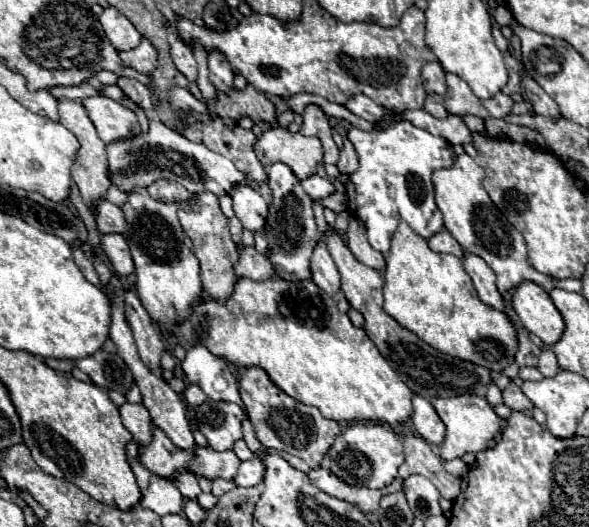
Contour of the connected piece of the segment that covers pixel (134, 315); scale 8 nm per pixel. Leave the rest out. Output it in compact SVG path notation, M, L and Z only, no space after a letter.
M127 288L123 292L123 298L125 298L125 318L127 318L129 328L133 330L135 344L139 348L139 356L141 356L143 364L155 376L161 376L159 358L161 358L165 346L163 346L161 336L159 336L159 326L151 320L151 316L143 308L143 304L133 288Z

